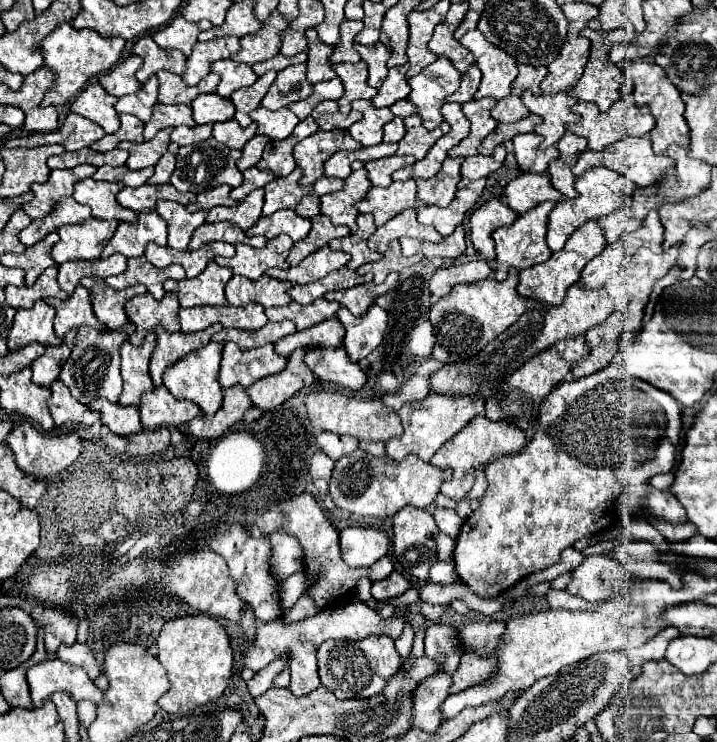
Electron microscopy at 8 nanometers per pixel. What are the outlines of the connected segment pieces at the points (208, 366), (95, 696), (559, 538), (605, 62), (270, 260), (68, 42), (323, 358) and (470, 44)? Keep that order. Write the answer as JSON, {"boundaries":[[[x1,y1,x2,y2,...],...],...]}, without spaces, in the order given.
{"boundaries":[[[209,342,207,346,183,356,179,362,175,362,173,366,169,366,163,372,163,384,169,388,169,392,175,398,185,398,195,402,203,414,211,416,219,410,221,400,223,400,223,388,217,382,217,372,219,372,219,364,221,364,221,350,223,344,219,342]],[[59,658,29,666,27,682,31,688,33,706,41,706,45,698,59,690,69,692,77,702,79,700,91,700,95,704,103,702,103,692,87,678,87,674,79,666,67,664]],[[611,362,607,368,589,374,585,378,579,380,571,380,571,382,561,382,559,386,555,386,555,390,551,390,551,394,543,400,541,410,539,410,539,424,537,430,531,438,531,442,515,456,501,456,499,460,493,460,487,468,485,468,485,478,489,482,489,488,485,492,485,496,481,498,479,508,465,518,463,528,457,536,457,546,453,552,453,560,455,560,455,570,461,578,461,582,465,582,477,596,481,598,493,598,503,594,505,590,509,590,513,584,517,584,519,580,523,580,527,574,531,572,539,572,545,570,553,564,559,562,559,554,573,546,579,538,585,536,595,536,601,534,609,528,613,528,619,522,619,514,621,514,621,504,637,504,641,510,649,510,651,514,667,520,667,522,687,522,685,516,685,508,679,506,679,500,673,498,673,494,669,490,657,490,649,486,649,478,655,474,663,474,663,472,671,472,675,466,675,452,677,452,677,444,679,444,679,432,681,432,681,408,679,402,675,402,675,398,671,398,669,394,663,394,661,390,655,390,655,386,649,386,643,380,633,378,631,374,627,374,623,370,623,366,619,362]],[[583,28,581,34,591,42,591,52,589,52,589,60,585,66,583,76,579,78,579,82,569,90,569,94,577,100,585,100,585,102,595,102,599,106,601,112,609,110,609,106,613,102,619,100,619,88,623,84,623,72,617,64,613,64,609,60,609,50,615,42,625,42,625,40,635,40,631,32,627,32,625,28,617,28,617,30,591,30,591,28]],[[279,234,267,242,265,248,251,248,251,246,235,246,235,256,231,258,215,258,215,264,227,266,233,274,241,274,249,280,257,280,263,276,267,268,287,268,287,254,293,246,293,240,287,234]],[[63,22,55,32,47,34,47,38,43,38,43,42,39,46,41,54,45,58,45,64,51,66,51,70,55,72,55,82,49,88,49,92,43,96,43,104,61,106,61,104,69,102,71,98,75,98,75,94,81,90,81,86,89,78,111,70,119,62,123,46,125,46,123,38,103,38,101,34,97,34,93,30,87,30,87,28,75,30,71,24]],[[311,348,305,354,305,364,317,378,349,390,359,390,367,380,361,366,351,362,343,348]],[[477,28,463,34,463,40,459,42,471,50,471,54,475,56,475,62,479,64,479,70,483,72,479,90,475,92,475,100,481,100,485,96,493,96,501,100,509,96,511,82,519,72,515,58,511,58,507,52,487,42]]]}

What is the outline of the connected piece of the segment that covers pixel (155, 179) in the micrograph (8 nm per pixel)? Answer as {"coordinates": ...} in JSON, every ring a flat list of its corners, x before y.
{"coordinates":[[167,150,163,154,163,158,155,164,155,174,147,182,149,184,167,184,173,170,175,170,175,152]]}

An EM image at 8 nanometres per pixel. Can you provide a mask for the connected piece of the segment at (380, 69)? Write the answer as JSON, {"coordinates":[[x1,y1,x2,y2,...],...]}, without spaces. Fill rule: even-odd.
{"coordinates":[[377,42,375,46,363,46,363,44,355,44,353,46,361,60,369,66,369,86,373,88,379,88,383,78,387,76,387,58,389,58,389,52,387,52,387,46,383,46,381,42]]}

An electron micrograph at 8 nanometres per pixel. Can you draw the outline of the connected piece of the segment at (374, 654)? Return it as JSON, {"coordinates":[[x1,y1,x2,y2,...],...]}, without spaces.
{"coordinates":[[371,636,365,640,327,640,317,650,319,678,339,700,371,698,383,690,387,680,399,670,401,656,387,636]]}

